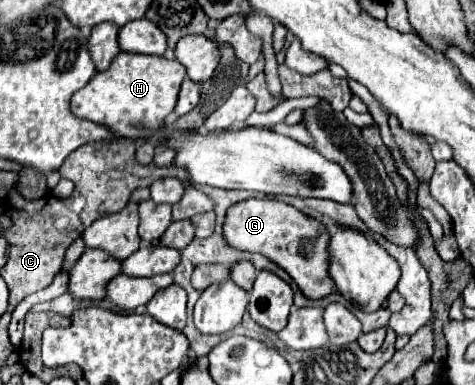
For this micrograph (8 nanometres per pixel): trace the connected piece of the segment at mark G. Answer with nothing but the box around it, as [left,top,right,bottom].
[224,199,334,299]

